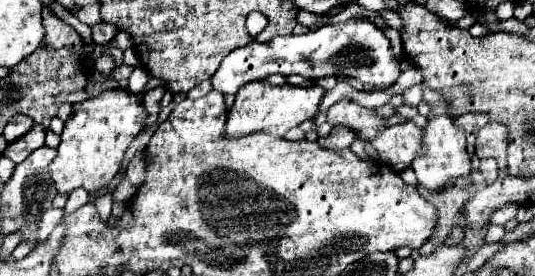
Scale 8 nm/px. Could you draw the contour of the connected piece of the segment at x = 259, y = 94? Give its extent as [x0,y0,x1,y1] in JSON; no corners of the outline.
[226,82,326,138]

